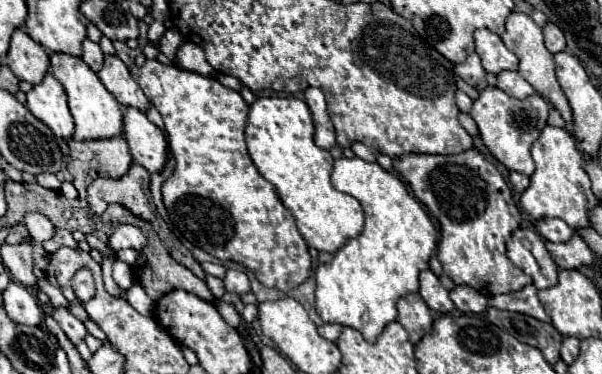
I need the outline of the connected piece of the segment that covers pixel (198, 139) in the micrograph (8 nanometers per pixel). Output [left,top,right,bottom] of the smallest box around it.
[130,59,312,291]

